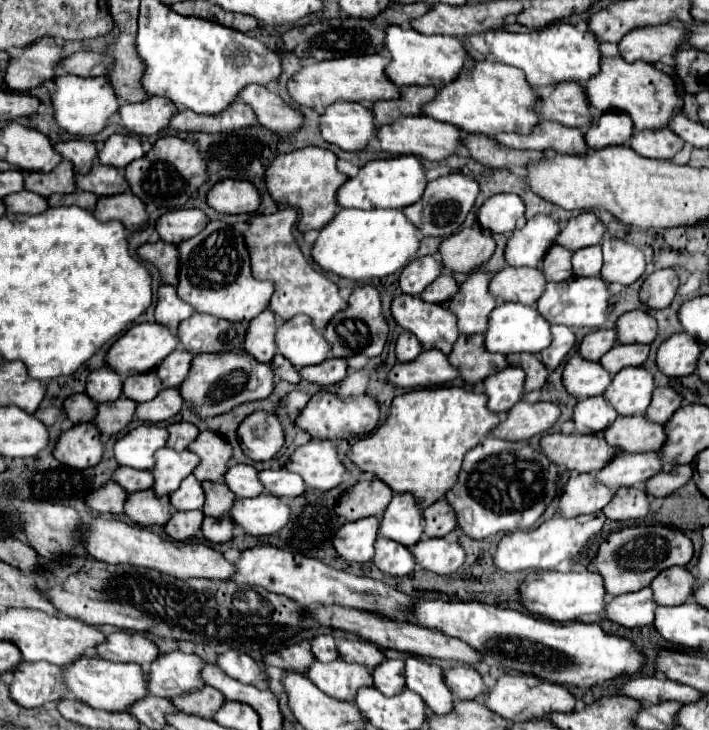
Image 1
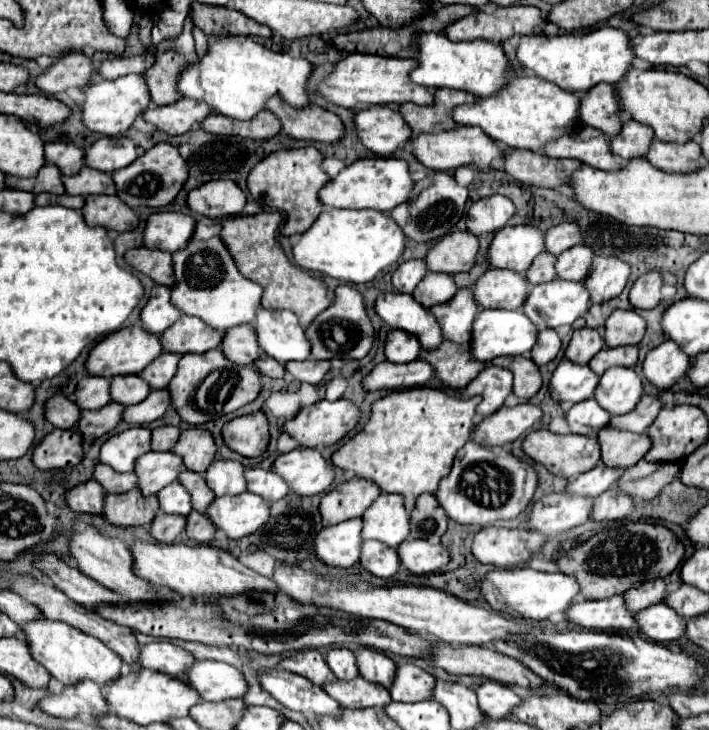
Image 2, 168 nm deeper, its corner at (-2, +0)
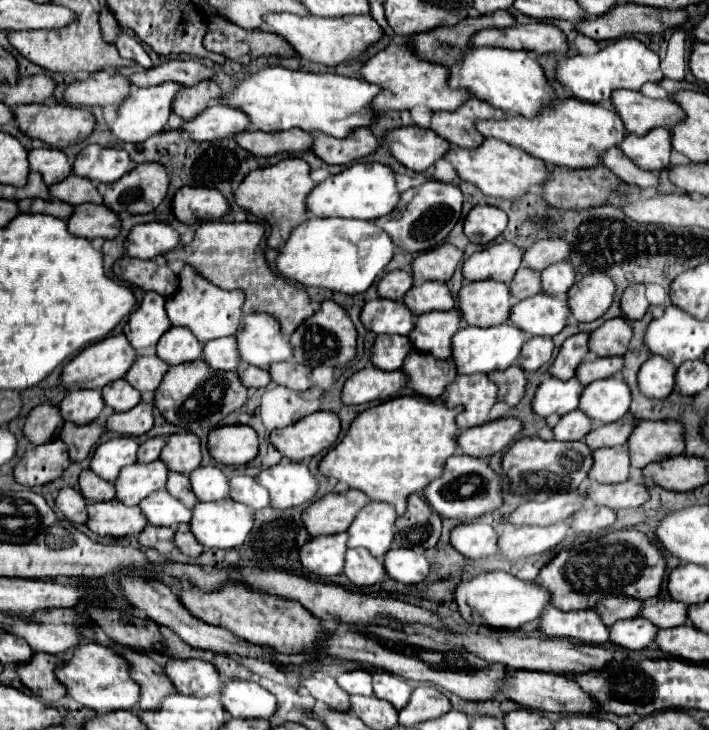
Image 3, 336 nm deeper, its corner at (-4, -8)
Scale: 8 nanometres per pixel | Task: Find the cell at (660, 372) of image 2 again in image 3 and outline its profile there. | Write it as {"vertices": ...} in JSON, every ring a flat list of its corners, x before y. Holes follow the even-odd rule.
{"vertices":[[650,356,638,370,638,388,646,398,666,398,674,390,676,366,662,356]]}

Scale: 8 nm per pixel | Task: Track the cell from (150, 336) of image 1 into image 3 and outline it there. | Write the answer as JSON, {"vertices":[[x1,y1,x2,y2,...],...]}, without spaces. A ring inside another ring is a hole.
{"vertices":[[124,334,120,336,110,336,106,340,100,340,98,344,90,344,90,348,84,348,78,356,74,356,64,368,62,368,62,374,60,374,60,384,70,390,72,386,76,388,94,388,94,390,100,390,104,388,106,384,118,380,118,378,124,378,124,374,128,372,128,368,132,366,136,358,136,350,130,348,130,342,126,340]]}

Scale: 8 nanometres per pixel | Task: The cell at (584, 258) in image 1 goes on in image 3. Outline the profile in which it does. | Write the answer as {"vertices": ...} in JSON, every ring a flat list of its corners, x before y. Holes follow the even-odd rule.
{"vertices":[[568,260,552,264,550,268,544,268,540,272,542,290,550,292,554,296,566,294,570,290,570,286,574,284,574,278,576,278,576,270,574,270,574,266]]}

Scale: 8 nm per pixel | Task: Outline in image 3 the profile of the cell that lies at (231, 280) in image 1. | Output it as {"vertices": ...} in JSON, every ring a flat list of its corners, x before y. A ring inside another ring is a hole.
{"vertices":[[184,266,180,272,180,286,174,296,166,300,166,314,170,316,172,326,190,328,190,332,204,344,214,338,234,336,238,332,240,316,242,316,244,294,240,290,222,290,202,278,194,268]]}

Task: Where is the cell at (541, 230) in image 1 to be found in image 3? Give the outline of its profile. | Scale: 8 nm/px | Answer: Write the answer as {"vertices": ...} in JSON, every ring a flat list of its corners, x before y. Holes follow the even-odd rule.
{"vertices":[[490,244,480,252,474,252,462,266,462,274,468,282,474,280,498,280,498,282,510,282,514,278,514,272,522,264,524,250,510,244]]}

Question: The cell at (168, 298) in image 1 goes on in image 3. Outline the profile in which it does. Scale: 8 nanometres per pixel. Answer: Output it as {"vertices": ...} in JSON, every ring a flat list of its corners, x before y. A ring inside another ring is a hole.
{"vertices":[[146,292,140,306,130,314,124,336,130,338,130,346,134,350,144,351,148,346,156,346,160,336,170,328,170,320,164,310,164,296,156,292]]}

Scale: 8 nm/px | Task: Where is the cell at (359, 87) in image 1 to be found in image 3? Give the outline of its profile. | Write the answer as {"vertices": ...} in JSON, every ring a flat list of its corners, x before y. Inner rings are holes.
{"vertices":[[410,40,402,44,390,44,388,48,380,50,374,58,370,58,362,68,364,80,382,86,384,90,376,96,374,106,376,110,412,110,416,106,428,106,434,112,440,110,456,110,462,106,470,94,464,90,454,90,448,84,450,70,440,64,430,64,428,60,418,60,410,52]]}

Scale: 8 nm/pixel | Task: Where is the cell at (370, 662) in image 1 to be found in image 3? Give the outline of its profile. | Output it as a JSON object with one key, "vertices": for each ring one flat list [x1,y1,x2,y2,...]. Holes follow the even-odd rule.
{"vertices":[[376,670,372,674,372,684,374,684,374,694,382,700,388,700,396,710,402,710,410,700,412,684,392,672]]}

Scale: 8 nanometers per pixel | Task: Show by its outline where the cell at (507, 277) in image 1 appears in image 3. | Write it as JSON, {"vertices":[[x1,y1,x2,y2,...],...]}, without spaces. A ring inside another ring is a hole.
{"vertices":[[496,280,468,282,458,292,458,310,468,326,498,326,508,322,510,288]]}

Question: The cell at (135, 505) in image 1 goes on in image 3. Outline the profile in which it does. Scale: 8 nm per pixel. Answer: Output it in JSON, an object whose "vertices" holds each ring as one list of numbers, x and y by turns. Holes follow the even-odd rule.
{"vertices":[[118,500,88,502,86,526,98,536,138,536,148,524,138,506,124,506]]}

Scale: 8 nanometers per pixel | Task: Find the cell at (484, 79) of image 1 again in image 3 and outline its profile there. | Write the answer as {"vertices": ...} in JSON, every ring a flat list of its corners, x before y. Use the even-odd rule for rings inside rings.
{"vertices":[[578,98,560,100,558,104,546,108,540,116,530,120,524,116,514,116,508,120,482,120,476,122,476,128,486,138,504,140,544,160,546,164,568,166,568,168,590,168,602,164,600,156,608,148,618,146,626,138,622,118,616,112,608,110,602,104,582,102]]}

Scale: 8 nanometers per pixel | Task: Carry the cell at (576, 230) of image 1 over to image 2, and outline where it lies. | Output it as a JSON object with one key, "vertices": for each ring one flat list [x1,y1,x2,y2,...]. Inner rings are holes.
{"vertices":[[562,222,546,232,546,250,554,256,560,256,564,250,582,242,582,230,576,222]]}

